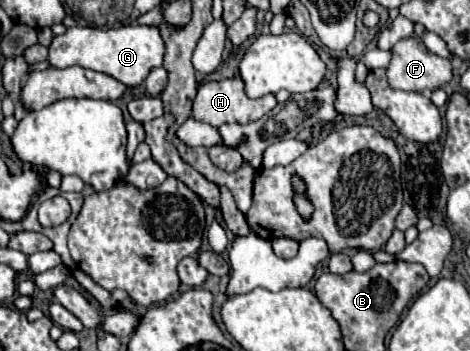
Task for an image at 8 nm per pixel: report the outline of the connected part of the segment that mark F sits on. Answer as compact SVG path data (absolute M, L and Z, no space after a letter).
M412 35L392 49L394 57L388 67L388 83L402 91L432 91L452 79L450 59L430 53L422 41Z

